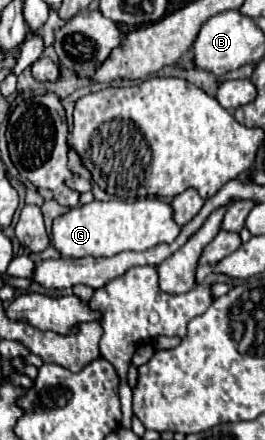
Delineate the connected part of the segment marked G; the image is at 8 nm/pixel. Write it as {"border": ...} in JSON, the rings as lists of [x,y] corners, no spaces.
{"border":[[[156,196],[124,200],[113,198],[109,202],[84,204],[68,210],[52,224],[52,244],[62,256],[82,258],[82,256],[114,256],[124,250],[144,252],[158,244],[172,244],[180,234],[180,226],[174,222],[174,210],[170,204]]]}

